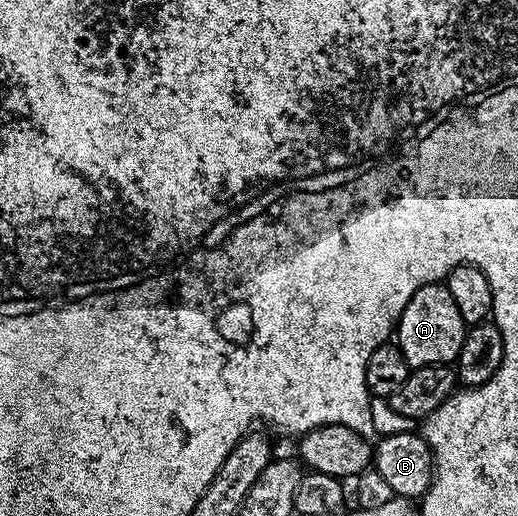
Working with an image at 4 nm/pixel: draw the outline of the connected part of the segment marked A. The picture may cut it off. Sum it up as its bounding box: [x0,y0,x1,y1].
[397,282,467,369]

